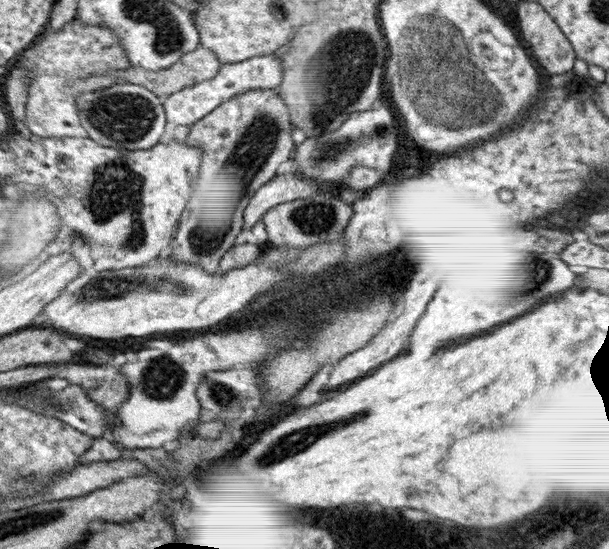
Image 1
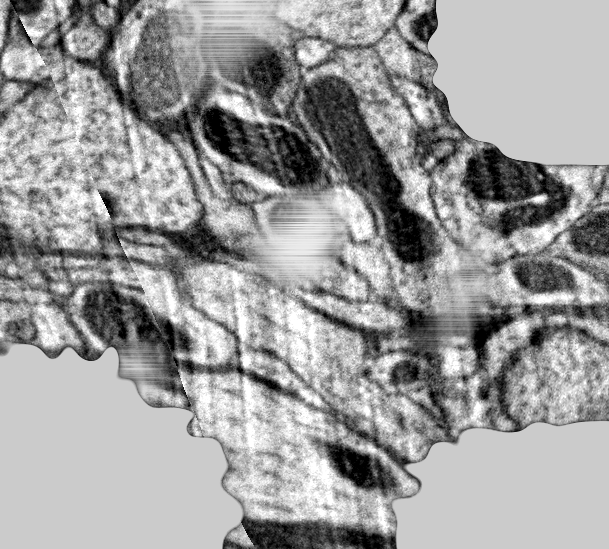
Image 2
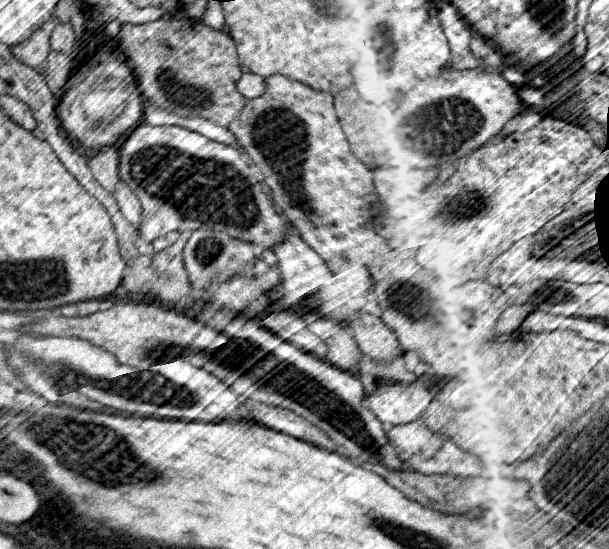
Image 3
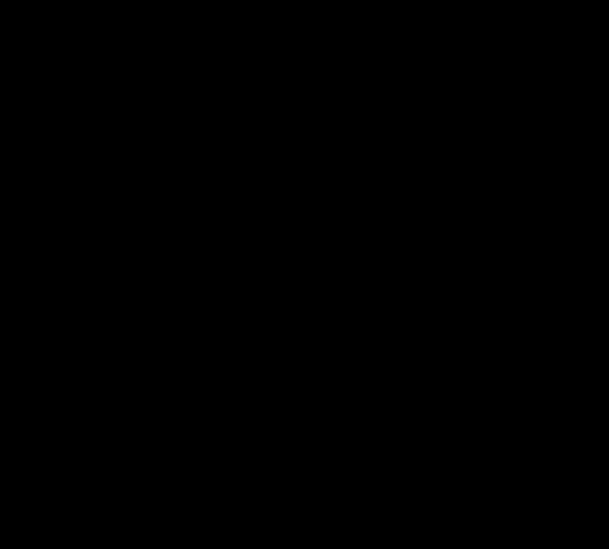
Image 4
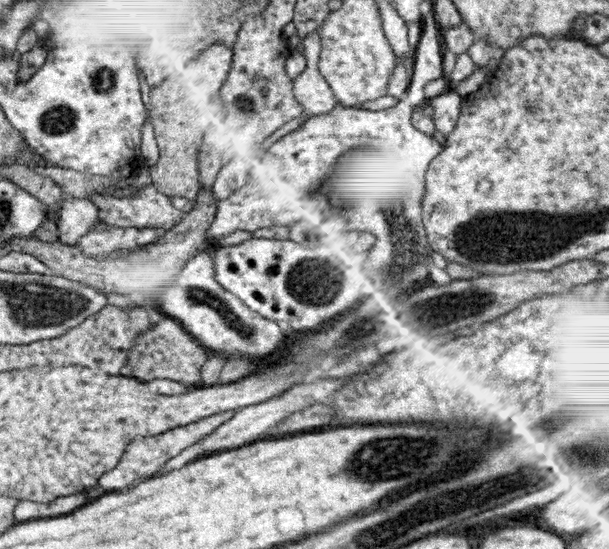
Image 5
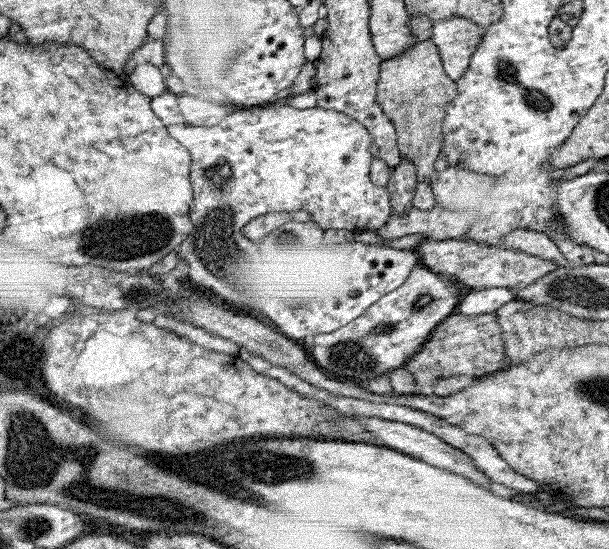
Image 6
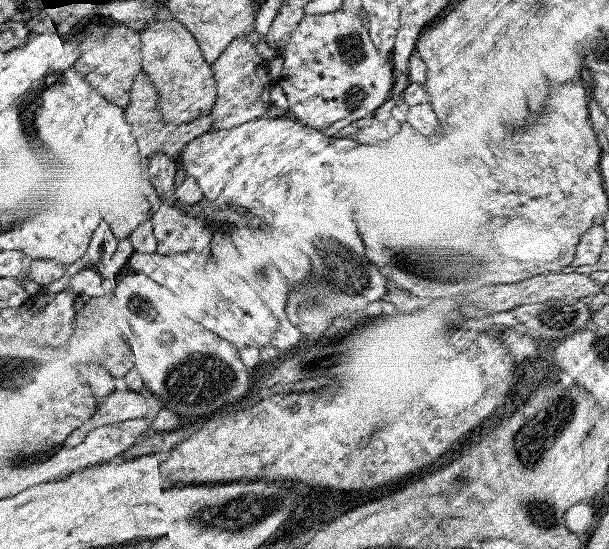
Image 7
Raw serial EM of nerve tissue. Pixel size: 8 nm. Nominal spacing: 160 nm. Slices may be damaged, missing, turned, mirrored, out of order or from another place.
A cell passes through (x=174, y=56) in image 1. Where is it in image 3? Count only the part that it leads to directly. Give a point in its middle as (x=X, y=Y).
(x=447, y=112)

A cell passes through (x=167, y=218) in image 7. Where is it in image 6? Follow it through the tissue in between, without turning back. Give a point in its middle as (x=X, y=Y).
(x=439, y=225)

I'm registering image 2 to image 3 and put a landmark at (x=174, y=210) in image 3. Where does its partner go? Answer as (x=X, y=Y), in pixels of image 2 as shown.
(x=252, y=178)

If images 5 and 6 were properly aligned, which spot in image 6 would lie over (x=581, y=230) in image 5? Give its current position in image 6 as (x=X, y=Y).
(x=51, y=231)

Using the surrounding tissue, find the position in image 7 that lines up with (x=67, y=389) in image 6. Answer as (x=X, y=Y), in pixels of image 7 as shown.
(x=496, y=406)

